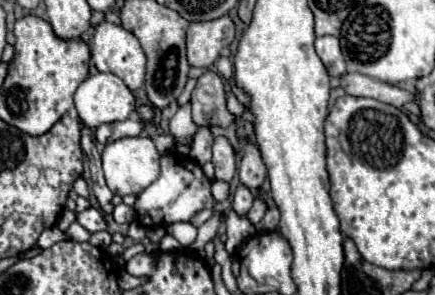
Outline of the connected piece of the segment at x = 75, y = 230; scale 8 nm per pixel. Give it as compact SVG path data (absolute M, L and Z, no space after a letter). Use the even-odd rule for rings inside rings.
M73 221L73 223L69 225L69 229L65 231L65 235L67 235L69 239L73 239L73 241L87 241L87 239L89 239L89 231L85 231L77 221Z

